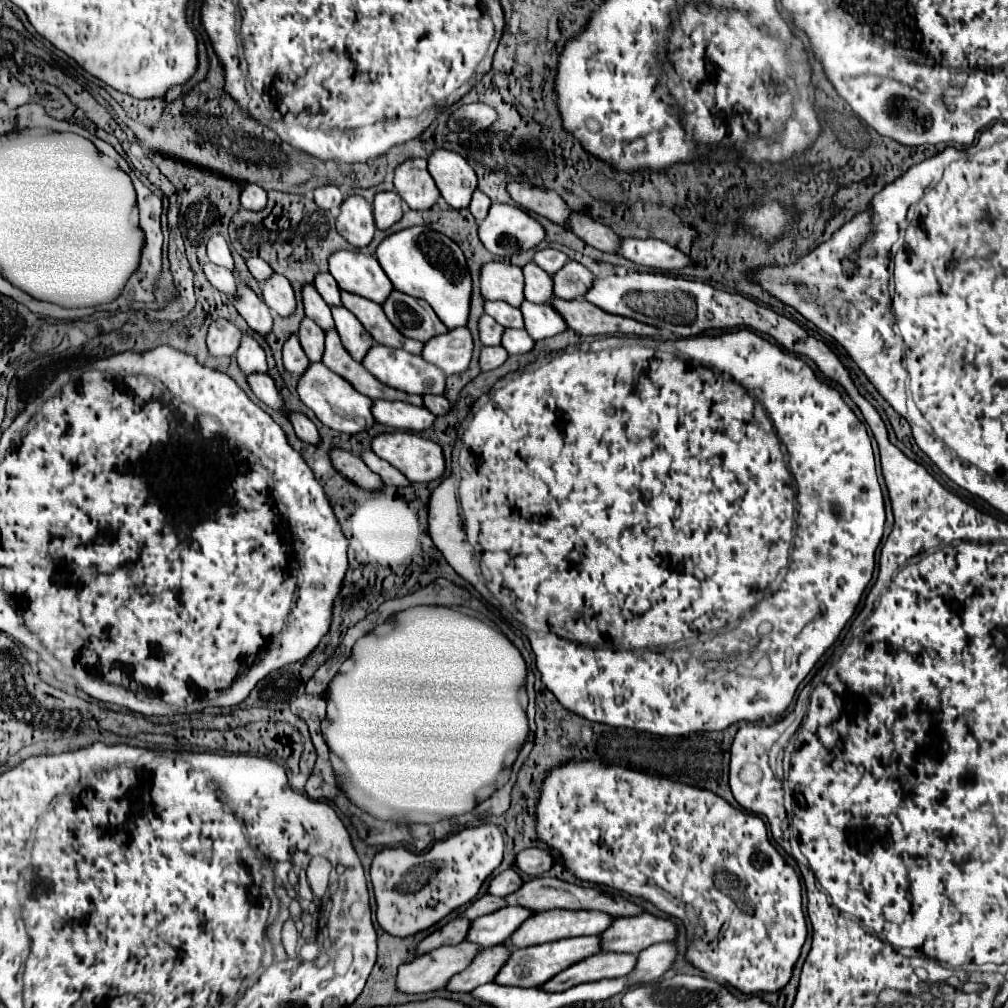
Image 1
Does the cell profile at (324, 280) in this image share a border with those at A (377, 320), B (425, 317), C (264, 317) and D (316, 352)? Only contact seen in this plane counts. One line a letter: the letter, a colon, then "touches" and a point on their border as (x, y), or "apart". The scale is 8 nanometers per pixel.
A: touches (340, 298)
B: apart
C: apart
D: apart

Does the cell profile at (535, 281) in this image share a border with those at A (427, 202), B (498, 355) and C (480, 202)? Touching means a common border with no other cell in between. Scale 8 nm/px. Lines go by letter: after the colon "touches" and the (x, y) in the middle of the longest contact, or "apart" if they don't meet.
A: apart
B: apart
C: apart

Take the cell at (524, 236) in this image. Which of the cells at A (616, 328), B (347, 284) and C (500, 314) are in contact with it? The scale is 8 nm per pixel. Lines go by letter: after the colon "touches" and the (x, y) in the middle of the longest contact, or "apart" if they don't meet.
A: apart
B: apart
C: apart

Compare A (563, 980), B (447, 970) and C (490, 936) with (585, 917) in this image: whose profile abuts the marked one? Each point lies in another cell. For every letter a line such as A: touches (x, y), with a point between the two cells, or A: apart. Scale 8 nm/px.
A: apart
B: apart
C: touches (518, 927)

